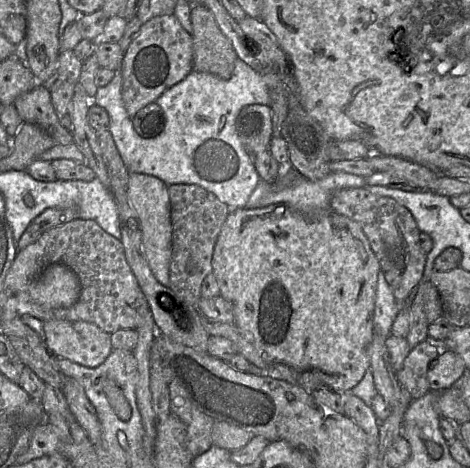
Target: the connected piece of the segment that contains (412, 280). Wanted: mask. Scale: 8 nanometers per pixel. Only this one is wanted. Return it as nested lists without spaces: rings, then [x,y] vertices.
[[[346,188],[334,193],[330,208],[358,222],[377,257],[381,272],[391,287],[399,308],[406,306],[408,297],[424,279],[427,254],[421,251],[421,231],[411,212],[394,199],[369,192],[364,188]]]

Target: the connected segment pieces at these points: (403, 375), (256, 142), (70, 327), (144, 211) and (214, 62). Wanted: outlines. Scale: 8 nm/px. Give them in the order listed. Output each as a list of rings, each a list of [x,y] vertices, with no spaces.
[[[427,339],[411,348],[402,368],[395,373],[401,387],[410,394],[412,401],[430,391],[427,371],[430,363],[439,356],[441,351],[441,345]]]
[[[262,104],[243,107],[237,117],[236,129],[241,142],[252,155],[268,151],[273,137],[271,108]]]
[[[85,321],[44,322],[44,344],[55,356],[87,367],[104,363],[113,350],[111,334]]]
[[[129,173],[128,197],[141,225],[143,251],[149,267],[157,281],[169,287],[169,268],[172,254],[172,223],[168,185],[152,175]]]
[[[193,5],[191,8],[193,70],[217,76],[223,80],[231,78],[235,61],[238,59],[228,38],[222,33],[213,13],[203,5]]]

